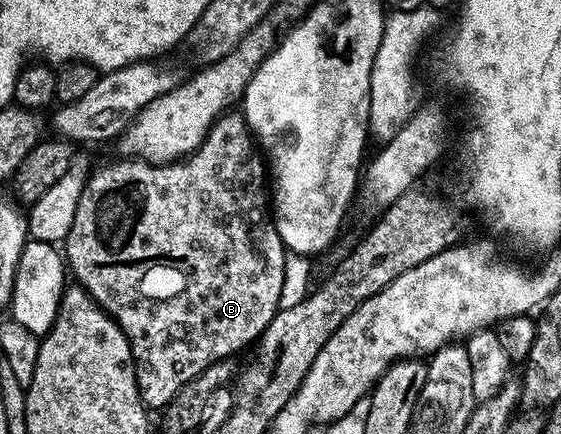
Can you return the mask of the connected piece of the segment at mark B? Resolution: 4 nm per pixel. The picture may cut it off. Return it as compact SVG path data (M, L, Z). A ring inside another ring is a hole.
M215 124L205 135L203 142L180 160L159 164L138 159L118 159L112 165L101 166L96 173L94 170L81 191L81 199L77 199L77 215L73 215L73 227L69 227L65 242L65 261L74 280L123 329L131 345L131 357L135 361L139 394L143 404L151 411L166 407L181 391L181 387L185 387L185 383L192 381L214 361L234 358L234 353L242 345L250 346L263 334L265 327L269 327L269 323L280 310L281 283L285 279L285 263L289 253L277 231L273 209L269 204L268 166L254 136L239 137L237 126L223 124Z

